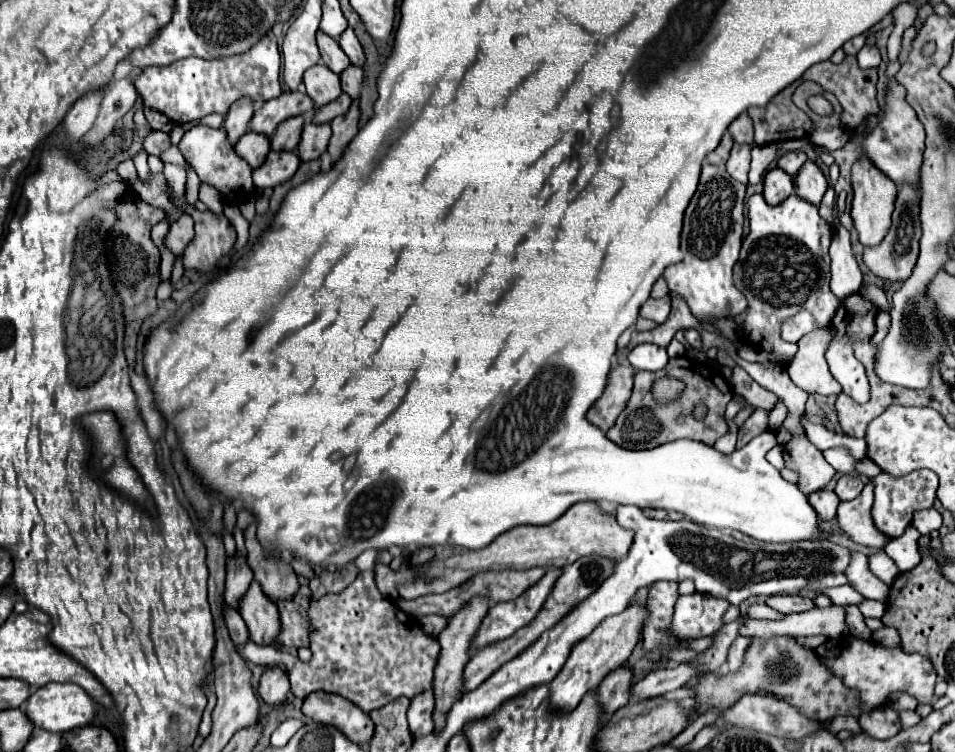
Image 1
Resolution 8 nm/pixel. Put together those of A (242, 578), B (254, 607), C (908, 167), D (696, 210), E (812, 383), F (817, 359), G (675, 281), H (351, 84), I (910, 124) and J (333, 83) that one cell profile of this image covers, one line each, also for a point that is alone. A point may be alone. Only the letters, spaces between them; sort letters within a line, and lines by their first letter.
A
B
C I
D G
E F
H
J

